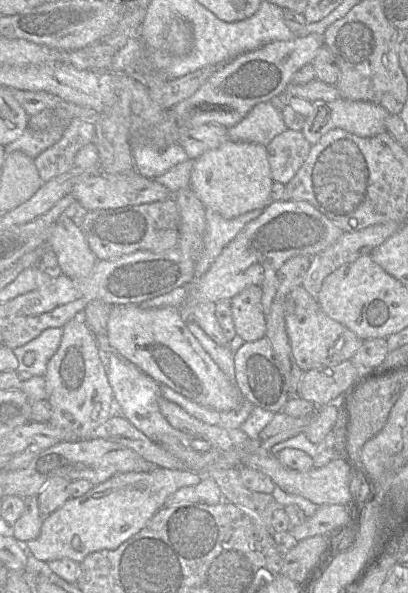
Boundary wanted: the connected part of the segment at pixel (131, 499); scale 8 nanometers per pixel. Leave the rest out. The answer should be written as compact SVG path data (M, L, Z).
M156 467L149 472L128 472L112 476L103 483L77 498L68 499L58 510L45 517L39 536L24 545L33 556L44 562L70 559L82 562L90 553L101 550L115 550L123 542L138 533L164 506L168 496L183 486L196 486L203 475L191 470Z

